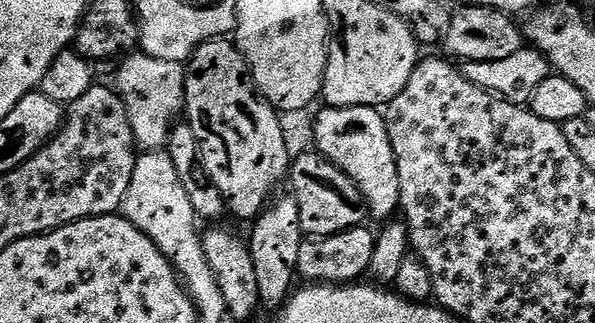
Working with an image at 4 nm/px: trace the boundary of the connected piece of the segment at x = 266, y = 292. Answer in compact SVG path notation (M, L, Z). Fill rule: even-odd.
M291 195L278 196L270 200L265 210L252 222L247 244L251 251L251 263L255 263L255 280L259 283L261 305L280 307L294 292L299 274L299 247L303 240L301 224L299 223L299 203Z

